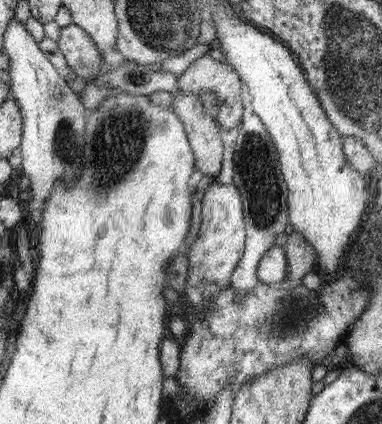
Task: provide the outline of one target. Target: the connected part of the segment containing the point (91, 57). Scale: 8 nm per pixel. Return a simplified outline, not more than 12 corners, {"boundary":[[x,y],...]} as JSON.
{"boundary":[[71,23],[56,41],[79,77],[93,82],[100,49],[88,31]]}

